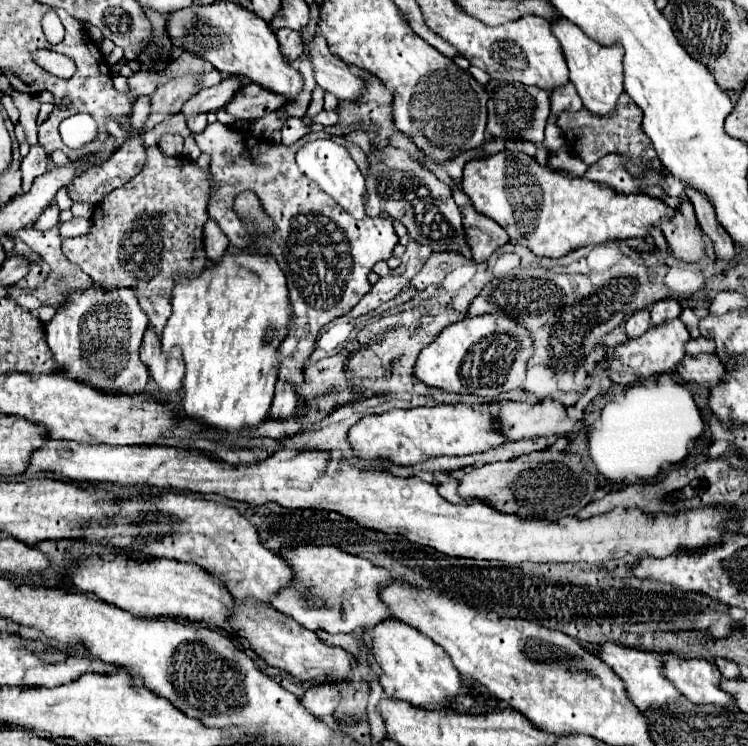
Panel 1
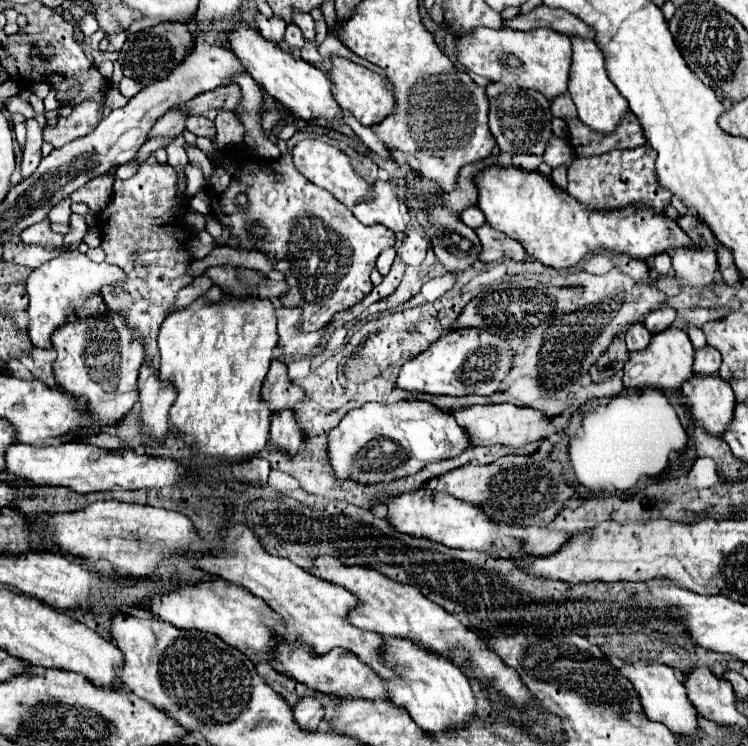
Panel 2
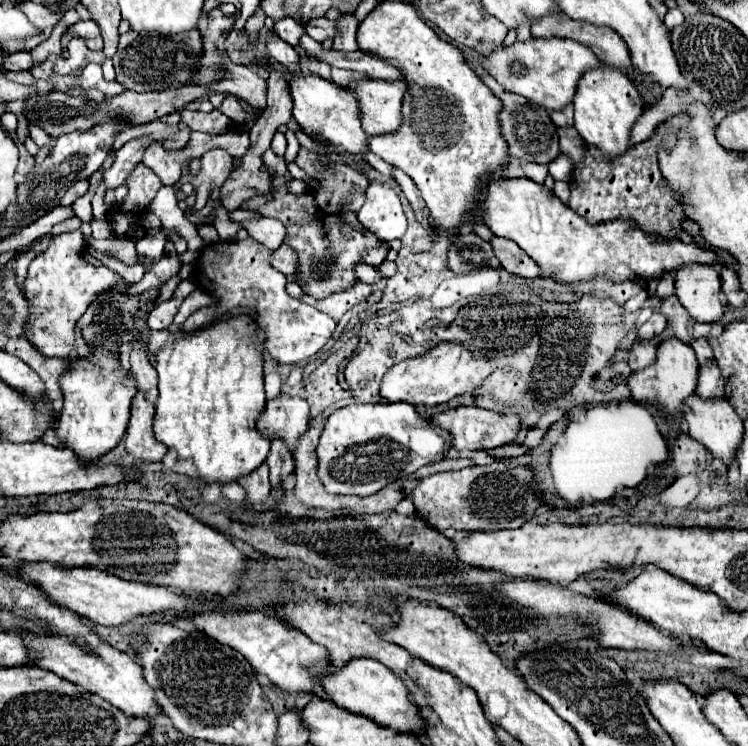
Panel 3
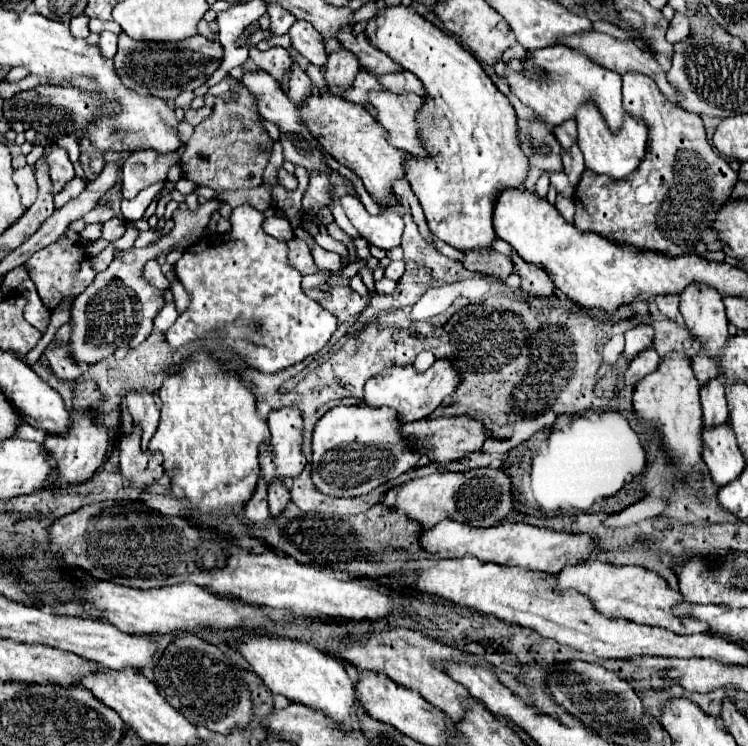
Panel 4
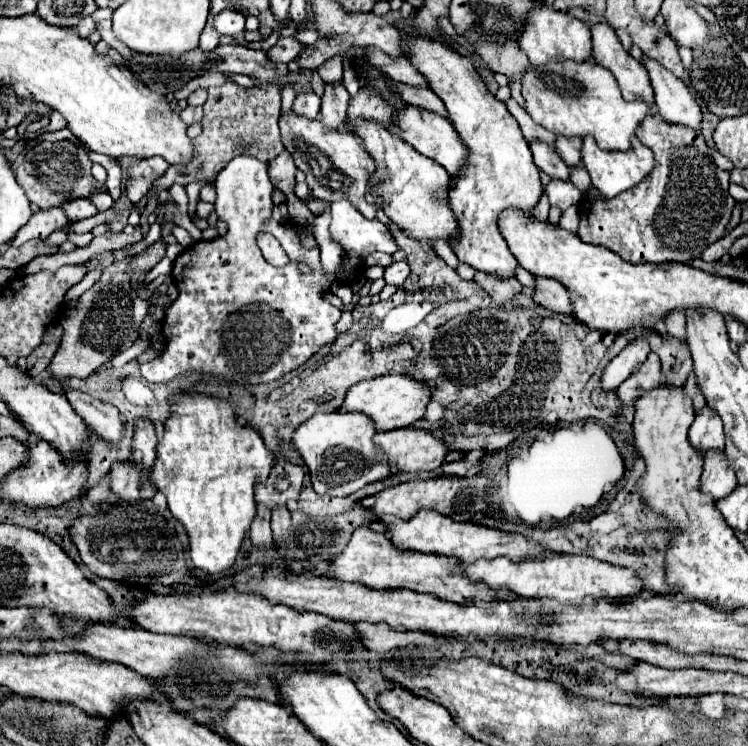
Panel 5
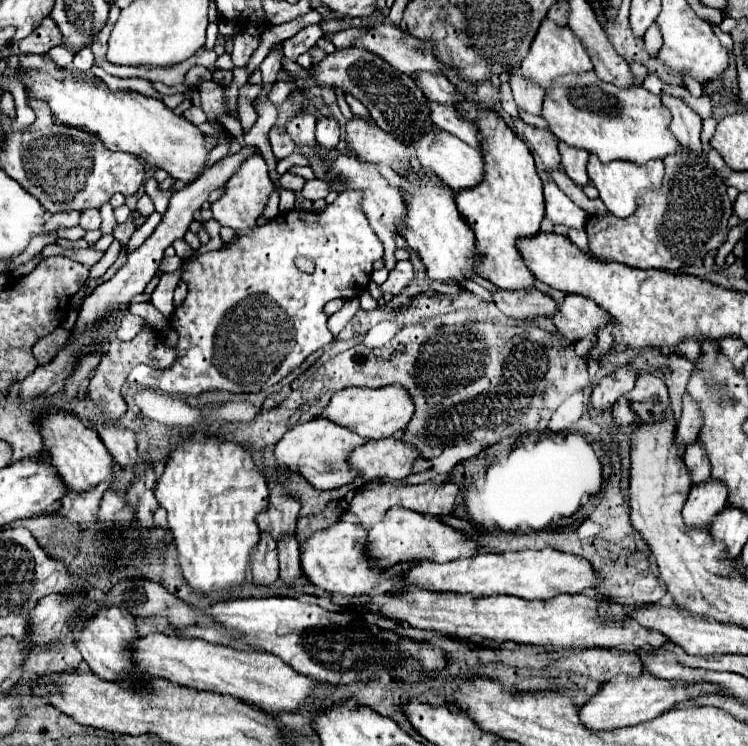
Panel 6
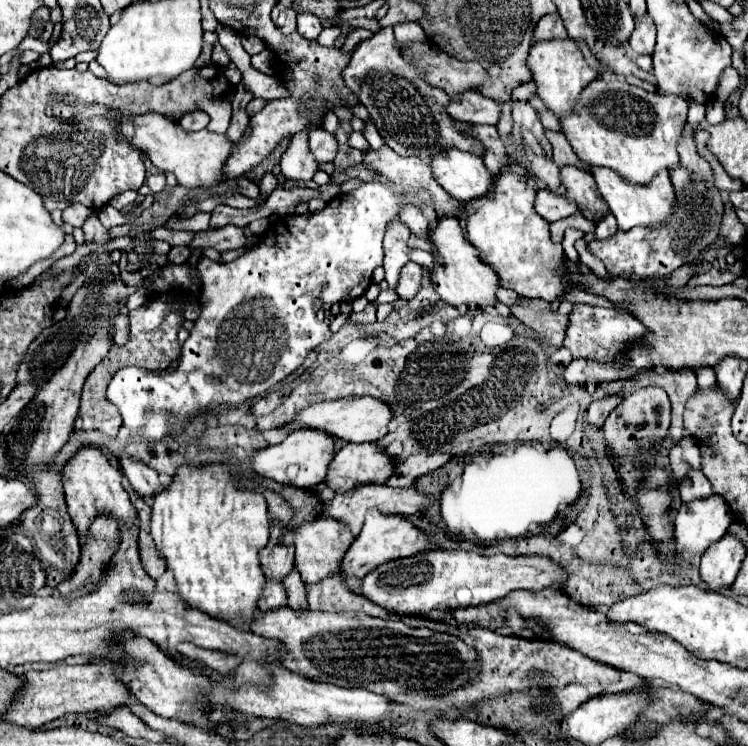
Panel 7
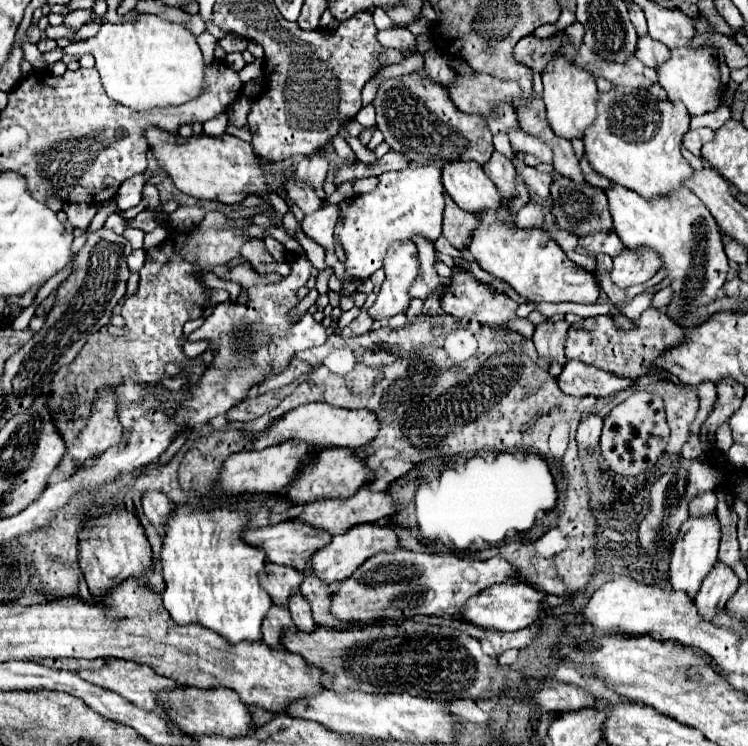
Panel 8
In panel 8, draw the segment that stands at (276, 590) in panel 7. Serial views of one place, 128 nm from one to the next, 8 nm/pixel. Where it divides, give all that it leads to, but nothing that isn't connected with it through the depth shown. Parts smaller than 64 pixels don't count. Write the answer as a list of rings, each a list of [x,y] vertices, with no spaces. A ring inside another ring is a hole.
[[[274,604],[268,610],[268,616],[264,618],[264,624],[262,624],[262,638],[264,638],[264,642],[268,642],[272,648],[284,650],[282,642],[278,640],[282,628],[294,628],[294,624],[292,624],[288,608],[284,608],[280,604]]]

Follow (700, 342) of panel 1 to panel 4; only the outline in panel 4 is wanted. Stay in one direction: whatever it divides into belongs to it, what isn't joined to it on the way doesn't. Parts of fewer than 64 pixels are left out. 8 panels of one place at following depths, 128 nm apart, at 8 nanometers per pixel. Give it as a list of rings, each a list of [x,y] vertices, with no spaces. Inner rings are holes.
[[[718,378],[708,382],[708,388],[700,390],[702,398],[702,412],[704,412],[704,426],[712,428],[724,424],[728,420],[728,406],[724,400],[724,386]]]

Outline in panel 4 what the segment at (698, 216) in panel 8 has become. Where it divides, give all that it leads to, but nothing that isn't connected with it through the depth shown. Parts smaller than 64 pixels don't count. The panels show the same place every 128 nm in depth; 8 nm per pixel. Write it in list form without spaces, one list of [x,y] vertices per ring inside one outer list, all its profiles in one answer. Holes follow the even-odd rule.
[[[586,104],[584,108],[580,108],[580,112],[576,112],[576,124],[578,124],[578,146],[584,154],[586,168],[598,174],[606,174],[614,180],[622,180],[640,166],[640,160],[644,158],[646,152],[646,134],[648,134],[644,120],[626,112],[620,132],[612,132],[608,124],[604,124],[604,116],[600,116],[596,104]]]

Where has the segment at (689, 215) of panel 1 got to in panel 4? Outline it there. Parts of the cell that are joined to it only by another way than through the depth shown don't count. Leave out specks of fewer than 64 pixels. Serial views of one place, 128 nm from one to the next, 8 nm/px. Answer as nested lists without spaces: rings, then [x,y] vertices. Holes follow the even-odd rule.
[[[690,284],[680,292],[680,312],[688,330],[700,338],[702,350],[718,356],[730,336],[722,296],[704,284]]]

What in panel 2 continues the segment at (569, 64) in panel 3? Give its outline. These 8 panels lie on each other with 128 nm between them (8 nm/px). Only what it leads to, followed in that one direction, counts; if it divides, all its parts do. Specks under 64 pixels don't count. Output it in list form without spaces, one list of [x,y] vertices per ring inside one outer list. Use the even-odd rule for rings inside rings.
[[[474,28],[472,32],[458,36],[456,56],[466,70],[472,70],[492,82],[540,90],[548,100],[554,100],[568,88],[572,44],[568,36],[548,32],[546,28],[538,28],[538,32],[520,32],[512,28]]]

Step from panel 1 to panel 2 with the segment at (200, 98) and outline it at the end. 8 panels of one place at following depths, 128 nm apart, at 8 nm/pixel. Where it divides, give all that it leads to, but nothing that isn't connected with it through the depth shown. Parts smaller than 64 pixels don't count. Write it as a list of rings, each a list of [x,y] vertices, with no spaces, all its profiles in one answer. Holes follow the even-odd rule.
[[[170,110],[166,116],[162,116],[156,126],[150,130],[148,138],[156,138],[156,136],[178,136],[184,132],[184,120],[188,118],[188,112],[180,112],[180,110]]]

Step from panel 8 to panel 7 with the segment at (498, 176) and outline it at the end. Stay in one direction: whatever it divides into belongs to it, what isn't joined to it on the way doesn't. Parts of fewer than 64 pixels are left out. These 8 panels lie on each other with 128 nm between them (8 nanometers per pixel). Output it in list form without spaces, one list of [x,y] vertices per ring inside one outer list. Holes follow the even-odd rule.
[[[460,122],[460,128],[470,128],[472,126],[472,136],[476,136],[476,140],[480,140],[486,148],[484,152],[484,164],[492,174],[498,174],[498,170],[508,162],[508,152],[506,146],[502,144],[496,128],[488,128],[488,126],[480,126],[480,124],[468,124],[468,122]]]

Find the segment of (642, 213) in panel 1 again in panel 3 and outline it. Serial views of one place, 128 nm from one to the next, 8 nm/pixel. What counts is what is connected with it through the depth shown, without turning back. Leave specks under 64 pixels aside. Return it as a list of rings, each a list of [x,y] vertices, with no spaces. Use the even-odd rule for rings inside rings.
[[[530,178],[492,180],[480,210],[484,224],[496,236],[514,240],[540,266],[544,276],[558,282],[592,280],[598,274],[612,280],[626,280],[634,276],[650,280],[664,272],[674,272],[680,264],[716,264],[716,254],[712,250],[700,248],[698,244],[684,244],[682,240],[660,240],[660,236],[648,236],[630,220],[588,224],[552,190]]]

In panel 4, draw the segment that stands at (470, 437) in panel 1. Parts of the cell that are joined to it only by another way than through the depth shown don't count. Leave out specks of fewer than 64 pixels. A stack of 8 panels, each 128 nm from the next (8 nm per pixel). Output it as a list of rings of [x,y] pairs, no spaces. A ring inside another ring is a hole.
[[[336,406],[328,410],[314,428],[314,484],[328,496],[360,496],[372,492],[400,474],[416,468],[420,452],[412,452],[404,440],[400,440],[400,420],[392,408],[368,408],[360,406]]]

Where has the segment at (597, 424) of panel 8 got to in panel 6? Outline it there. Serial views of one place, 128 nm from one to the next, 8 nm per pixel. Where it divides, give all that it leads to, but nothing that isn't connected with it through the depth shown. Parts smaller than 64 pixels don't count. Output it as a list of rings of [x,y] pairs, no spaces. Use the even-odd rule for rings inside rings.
[[[620,366],[614,374],[602,378],[594,390],[592,390],[592,404],[594,408],[612,408],[612,404],[626,392],[632,390],[634,382],[636,382],[636,368],[628,366]]]

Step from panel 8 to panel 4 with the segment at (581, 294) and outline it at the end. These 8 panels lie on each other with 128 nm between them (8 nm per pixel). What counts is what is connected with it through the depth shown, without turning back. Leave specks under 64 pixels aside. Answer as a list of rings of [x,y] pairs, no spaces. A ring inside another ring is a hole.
[[[400,4],[376,12],[376,16],[368,20],[364,36],[368,36],[376,48],[392,56],[392,60],[396,60],[404,70],[416,74],[428,92],[428,98],[422,98],[420,116],[416,116],[420,142],[424,142],[428,156],[406,158],[404,172],[412,192],[420,200],[430,232],[458,250],[492,248],[492,240],[496,238],[492,228],[494,202],[504,188],[524,188],[522,184],[528,174],[528,158],[518,146],[516,112],[510,100],[492,84],[490,76],[468,50],[464,50],[452,36],[438,30],[412,8]]]

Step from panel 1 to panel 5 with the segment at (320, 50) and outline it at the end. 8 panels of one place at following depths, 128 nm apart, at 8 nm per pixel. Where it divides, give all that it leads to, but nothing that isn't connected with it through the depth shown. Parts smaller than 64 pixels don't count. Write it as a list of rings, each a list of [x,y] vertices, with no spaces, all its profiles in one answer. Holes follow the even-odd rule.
[[[408,104],[408,108],[404,108],[404,112],[396,112],[394,124],[404,132],[402,134],[404,142],[414,146],[420,154],[436,160],[440,166],[446,168],[446,172],[450,176],[456,176],[460,172],[460,168],[464,166],[466,146],[460,142],[460,138],[456,136],[456,130],[444,116],[436,116],[436,112],[424,112],[424,108],[416,108],[416,106]]]

